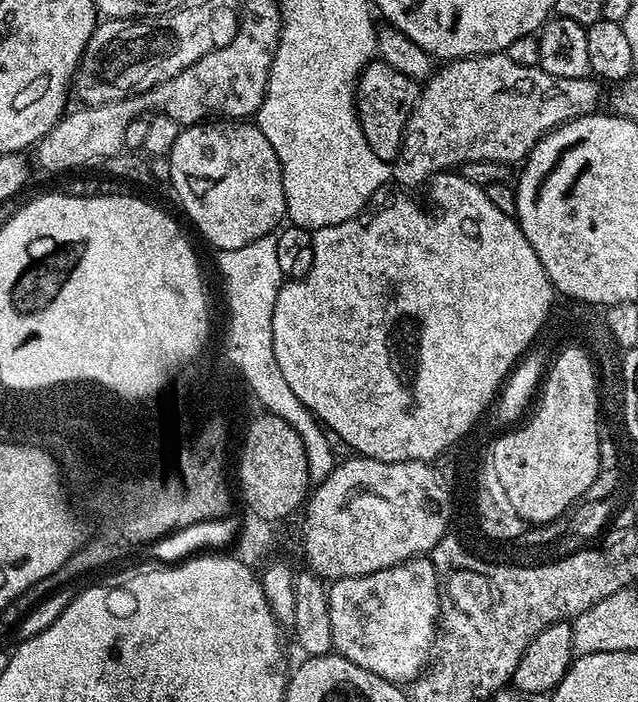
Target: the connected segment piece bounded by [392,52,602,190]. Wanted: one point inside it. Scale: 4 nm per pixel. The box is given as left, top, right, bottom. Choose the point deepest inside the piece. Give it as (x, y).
(476, 108)

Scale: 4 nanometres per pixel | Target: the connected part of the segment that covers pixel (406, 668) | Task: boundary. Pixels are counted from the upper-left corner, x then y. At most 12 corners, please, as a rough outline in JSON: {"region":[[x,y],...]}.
{"region":[[431,559],[328,588],[333,649],[392,684],[429,667]]}

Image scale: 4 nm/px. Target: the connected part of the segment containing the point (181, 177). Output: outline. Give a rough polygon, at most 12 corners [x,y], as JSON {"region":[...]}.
{"region":[[252,122],[189,124],[170,188],[216,247],[281,227],[274,146]]}

